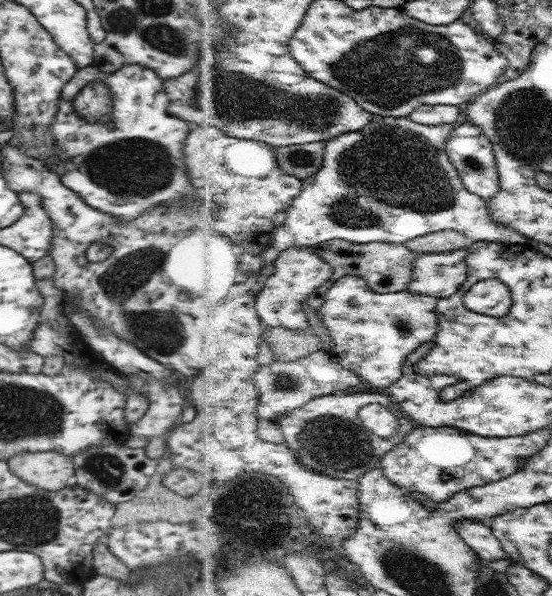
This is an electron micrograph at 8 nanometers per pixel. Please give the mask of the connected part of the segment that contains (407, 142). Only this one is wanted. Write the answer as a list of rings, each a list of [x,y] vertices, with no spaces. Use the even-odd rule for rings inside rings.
[[[382,117],[379,122],[370,122],[362,130],[329,140],[323,168],[303,180],[302,192],[286,210],[287,216],[283,224],[274,231],[272,247],[266,248],[262,253],[265,273],[283,250],[293,246],[313,247],[332,239],[358,244],[403,243],[430,233],[456,230],[475,242],[496,241],[526,246],[530,240],[527,236],[496,223],[492,219],[489,203],[464,186],[459,170],[447,154],[447,140],[454,129],[455,125],[427,126],[413,122],[409,117]]]

